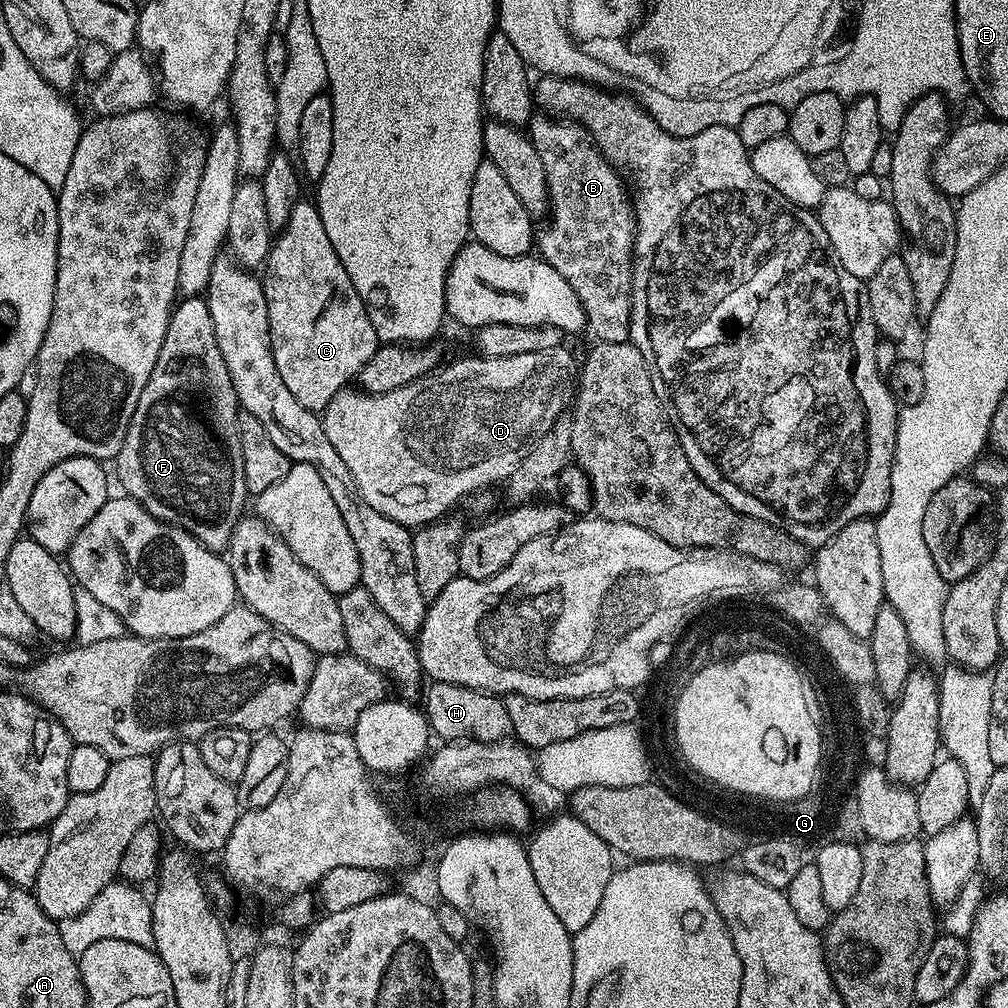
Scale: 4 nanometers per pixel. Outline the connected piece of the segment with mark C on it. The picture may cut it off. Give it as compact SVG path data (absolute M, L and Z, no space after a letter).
M311 199L297 200L290 218L273 239L262 268L262 283L270 314L274 366L278 366L290 394L306 410L323 413L324 407L359 377L362 366L376 353L378 341L374 322L370 322L346 266L334 254Z

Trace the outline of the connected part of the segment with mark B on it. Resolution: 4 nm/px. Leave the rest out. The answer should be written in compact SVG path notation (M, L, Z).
M536 114L526 125L526 135L534 150L538 150L538 158L542 158L550 205L548 225L534 236L539 259L554 266L554 270L574 286L574 294L578 294L586 310L587 331L592 331L599 343L629 343L632 335L632 244L636 241L636 213L629 189L583 124Z

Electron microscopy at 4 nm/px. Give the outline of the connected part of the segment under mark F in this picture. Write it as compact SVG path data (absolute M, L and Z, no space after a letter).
M199 295L181 299L172 309L172 316L168 320L166 338L162 342L162 350L158 354L158 362L154 362L154 370L146 382L146 390L142 390L142 398L138 398L138 406L134 410L134 418L130 418L130 426L126 430L126 438L122 442L122 450L116 456L114 467L116 476L120 479L123 491L132 500L147 510L156 519L175 524L190 533L198 542L202 542L213 550L227 549L232 531L240 517L245 515L244 499L249 499L250 493L246 490L246 482L242 474L242 446L238 442L238 405L234 382L230 382L230 370L226 370L226 362L222 358L222 350L218 350L218 338L214 338L214 322L210 322L210 310L207 299Z

